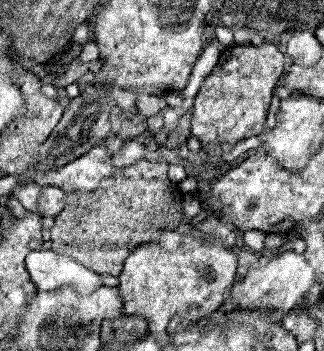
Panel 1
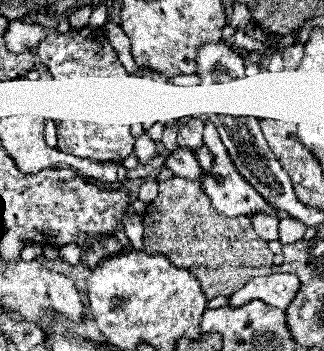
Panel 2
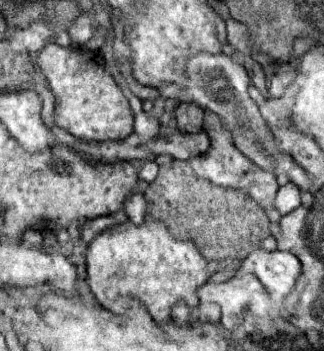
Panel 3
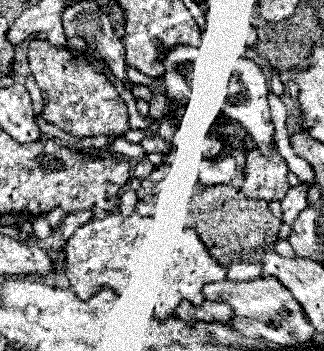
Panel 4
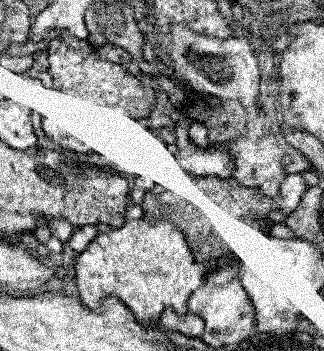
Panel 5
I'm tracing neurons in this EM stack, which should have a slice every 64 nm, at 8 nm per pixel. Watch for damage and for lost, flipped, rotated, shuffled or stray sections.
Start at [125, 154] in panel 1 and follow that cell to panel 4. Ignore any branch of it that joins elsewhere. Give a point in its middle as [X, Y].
[153, 144]

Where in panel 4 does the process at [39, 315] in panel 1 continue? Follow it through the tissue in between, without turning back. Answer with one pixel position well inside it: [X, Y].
[274, 319]

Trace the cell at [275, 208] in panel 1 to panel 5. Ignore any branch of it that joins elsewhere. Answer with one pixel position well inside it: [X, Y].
[51, 185]

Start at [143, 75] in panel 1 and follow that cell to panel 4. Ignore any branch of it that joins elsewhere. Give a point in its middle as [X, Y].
[155, 19]

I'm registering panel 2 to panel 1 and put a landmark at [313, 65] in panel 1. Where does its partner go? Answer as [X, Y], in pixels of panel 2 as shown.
[10, 56]

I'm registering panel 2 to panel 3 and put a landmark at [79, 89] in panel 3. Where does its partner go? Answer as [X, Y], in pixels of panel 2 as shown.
[78, 70]

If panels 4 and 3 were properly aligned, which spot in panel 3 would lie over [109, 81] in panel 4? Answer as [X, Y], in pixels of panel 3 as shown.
[117, 83]

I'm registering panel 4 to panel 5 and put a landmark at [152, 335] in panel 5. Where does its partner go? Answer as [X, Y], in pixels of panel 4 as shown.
[167, 326]

